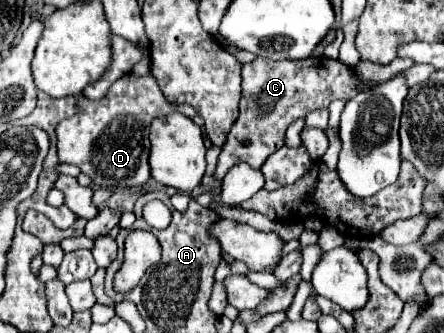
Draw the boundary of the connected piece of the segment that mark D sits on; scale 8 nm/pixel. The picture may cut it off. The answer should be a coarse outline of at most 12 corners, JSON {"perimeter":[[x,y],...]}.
{"perimeter":[[127,74],[57,124],[59,160],[97,186],[151,178],[149,128],[195,114]]}

